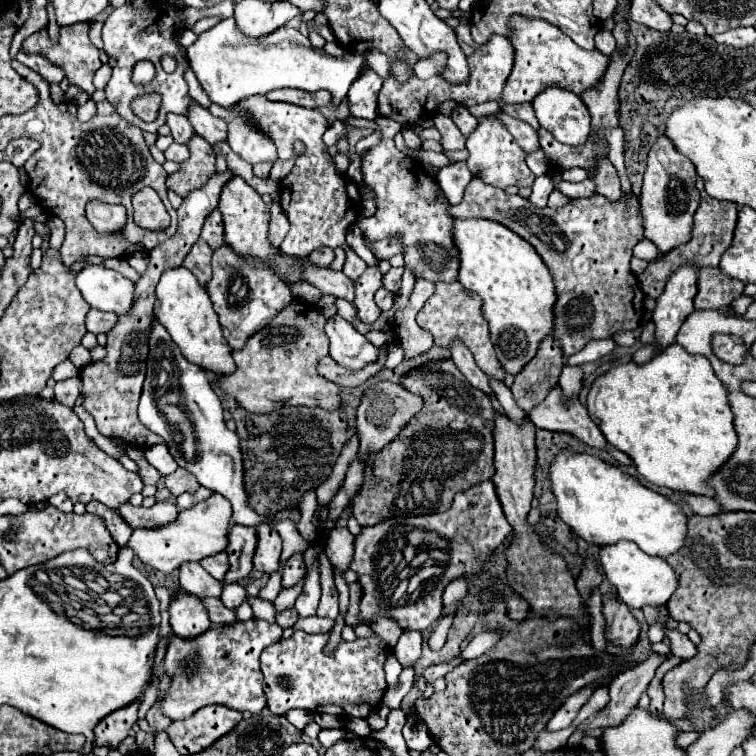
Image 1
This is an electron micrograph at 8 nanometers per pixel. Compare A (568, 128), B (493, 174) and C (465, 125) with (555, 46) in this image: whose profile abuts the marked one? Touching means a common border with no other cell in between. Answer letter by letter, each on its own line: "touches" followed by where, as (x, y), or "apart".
A: touches (559, 87)
B: touches (486, 114)
C: touches (472, 112)

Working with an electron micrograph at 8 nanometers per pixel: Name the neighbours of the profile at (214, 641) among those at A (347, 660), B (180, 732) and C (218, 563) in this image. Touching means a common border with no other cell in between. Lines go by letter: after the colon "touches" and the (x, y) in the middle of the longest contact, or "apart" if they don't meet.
A: touches (262, 671)
B: touches (209, 706)
C: apart

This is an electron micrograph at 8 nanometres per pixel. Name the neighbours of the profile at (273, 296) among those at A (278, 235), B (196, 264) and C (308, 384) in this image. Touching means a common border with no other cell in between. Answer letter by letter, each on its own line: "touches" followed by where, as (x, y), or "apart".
A: apart
B: touches (211, 267)
C: touches (263, 326)

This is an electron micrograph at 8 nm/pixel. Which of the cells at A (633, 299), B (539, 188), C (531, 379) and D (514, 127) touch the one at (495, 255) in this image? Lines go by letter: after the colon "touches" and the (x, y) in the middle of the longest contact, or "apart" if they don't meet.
A: touches (534, 250)
B: apart
C: touches (534, 353)
D: apart

